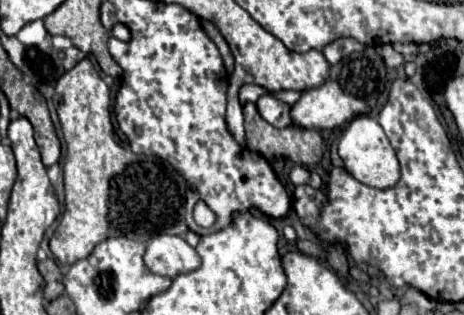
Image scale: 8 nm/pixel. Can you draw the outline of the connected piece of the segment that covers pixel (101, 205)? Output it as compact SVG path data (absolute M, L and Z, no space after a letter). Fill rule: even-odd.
M88 58L60 76L54 106L68 146L64 162L64 214L54 238L50 238L50 250L60 264L74 264L86 258L96 244L112 236L148 242L156 234L182 236L188 232L184 222L186 180L168 162L156 156L136 156L118 144L108 112L110 90Z

